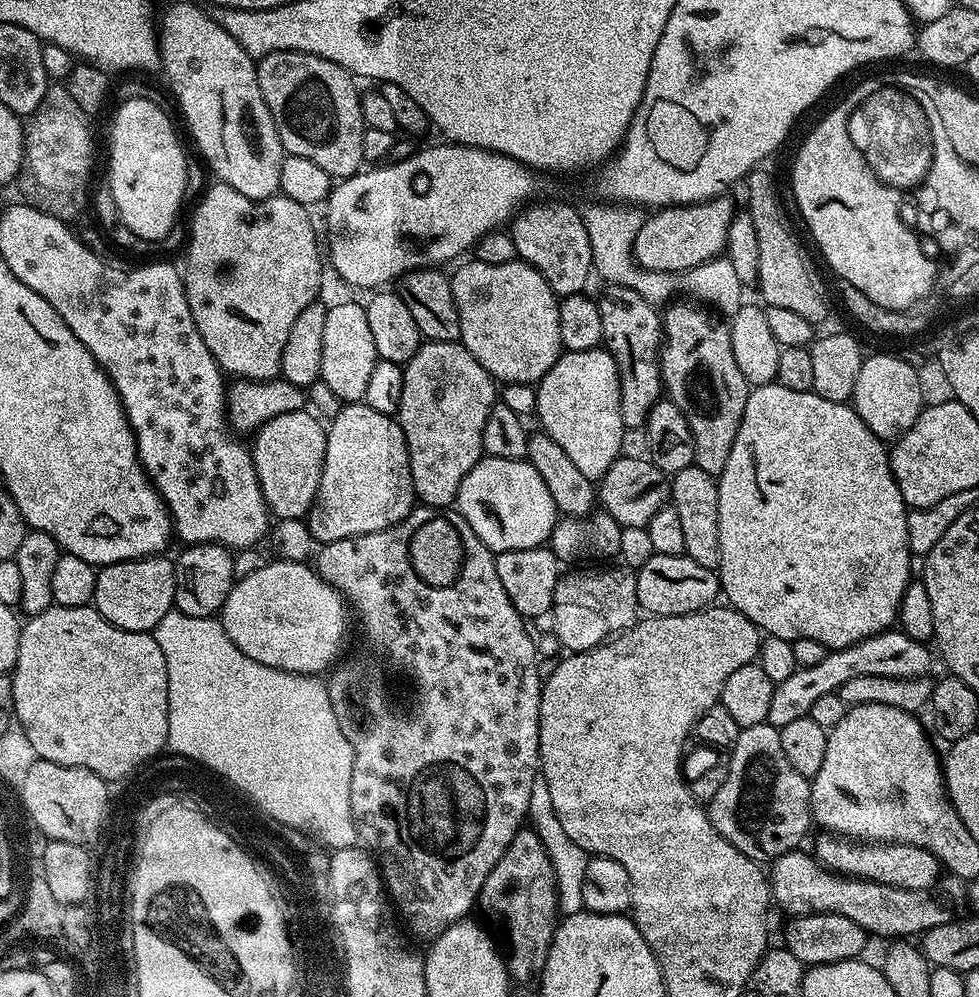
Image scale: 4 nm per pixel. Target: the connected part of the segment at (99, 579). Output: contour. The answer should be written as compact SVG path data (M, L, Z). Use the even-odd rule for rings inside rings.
M157 554L155 556L143 556L140 560L127 560L126 562L118 562L117 564L103 565L96 573L96 585L94 586L94 594L92 595L92 604L96 611L102 614L102 618L106 618L106 622L110 622L114 626L118 626L122 630L130 630L131 632L152 632L158 626L158 622L162 622L162 618L166 618L168 612L173 611L176 599L174 598L174 586L176 585L176 566L171 559L167 560L167 555Z

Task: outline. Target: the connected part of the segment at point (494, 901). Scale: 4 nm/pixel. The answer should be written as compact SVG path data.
M531 826L521 827L520 831L514 834L512 845L506 850L506 854L498 858L498 866L490 870L490 878L482 882L482 890L478 897L479 911L484 911L488 915L489 922L500 931L499 939L508 940L506 967L513 981L528 980L535 972L536 975L543 973L544 964L548 960L548 951L552 945L552 935L556 933L558 906L555 874L542 840Z

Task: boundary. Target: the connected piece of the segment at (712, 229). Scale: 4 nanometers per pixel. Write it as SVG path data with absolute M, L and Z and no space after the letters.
M731 195L715 196L712 200L703 200L700 204L674 204L670 208L653 211L638 230L634 249L634 259L647 272L687 273L717 259L728 247L728 231L734 215Z

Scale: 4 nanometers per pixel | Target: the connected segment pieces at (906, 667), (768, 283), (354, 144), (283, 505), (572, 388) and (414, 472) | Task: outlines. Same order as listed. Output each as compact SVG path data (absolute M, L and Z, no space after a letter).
M889 630L860 640L854 646L831 649L826 658L822 658L822 662L817 662L815 666L797 668L794 674L790 674L790 678L786 678L786 682L776 685L767 723L778 729L784 728L789 722L794 722L794 718L808 715L810 706L814 706L814 701L822 698L822 694L839 692L845 682L850 682L850 678L858 678L862 674L903 680L928 676L931 673L932 656L934 660L933 649L928 647L925 641L910 638L899 630Z
M753 170L748 173L746 177L746 185L748 184L748 204L746 204L746 211L750 214L750 218L754 218L754 227L756 230L756 234L758 234L758 278L756 279L756 284L758 285L758 289L760 288L760 296L759 299L763 301L763 303L767 306L783 306L786 310L794 310L801 318L806 318L812 325L820 326L820 323L823 322L824 319L828 316L828 292L830 296L830 288L824 285L824 280L820 277L820 272L816 269L816 264L812 261L812 256L807 252L806 249L800 245L800 240L798 237L792 233L792 228L790 225L790 217L785 211L784 205L781 203L781 189L776 189L776 180L771 176L768 172L760 172L764 170Z
M282 50L259 57L256 77L258 86L262 90L262 98L266 98L266 106L270 106L270 114L274 118L278 138L287 155L310 158L310 162L322 166L322 170L326 170L326 174L334 178L355 176L361 171L365 163L362 154L362 134L366 125L360 109L361 93L356 92L357 81L352 73L326 58L309 52Z
M308 410L278 414L257 428L254 438L250 451L269 513L280 520L307 517L316 500L326 458L328 433L320 416Z
M603 347L577 352L565 351L550 366L550 370L535 385L535 419L540 419L539 427L574 461L574 466L594 482L600 481L610 470L610 466L621 455L626 429L620 413L620 379L614 358Z
M430 340L421 343L420 348L403 365L402 402L398 419L400 429L406 438L406 450L410 458L410 474L414 482L416 499L430 508L451 509L456 503L456 495L462 486L462 478L485 455L482 446L482 430L490 410L498 402L498 384L492 375L472 357L459 342Z

